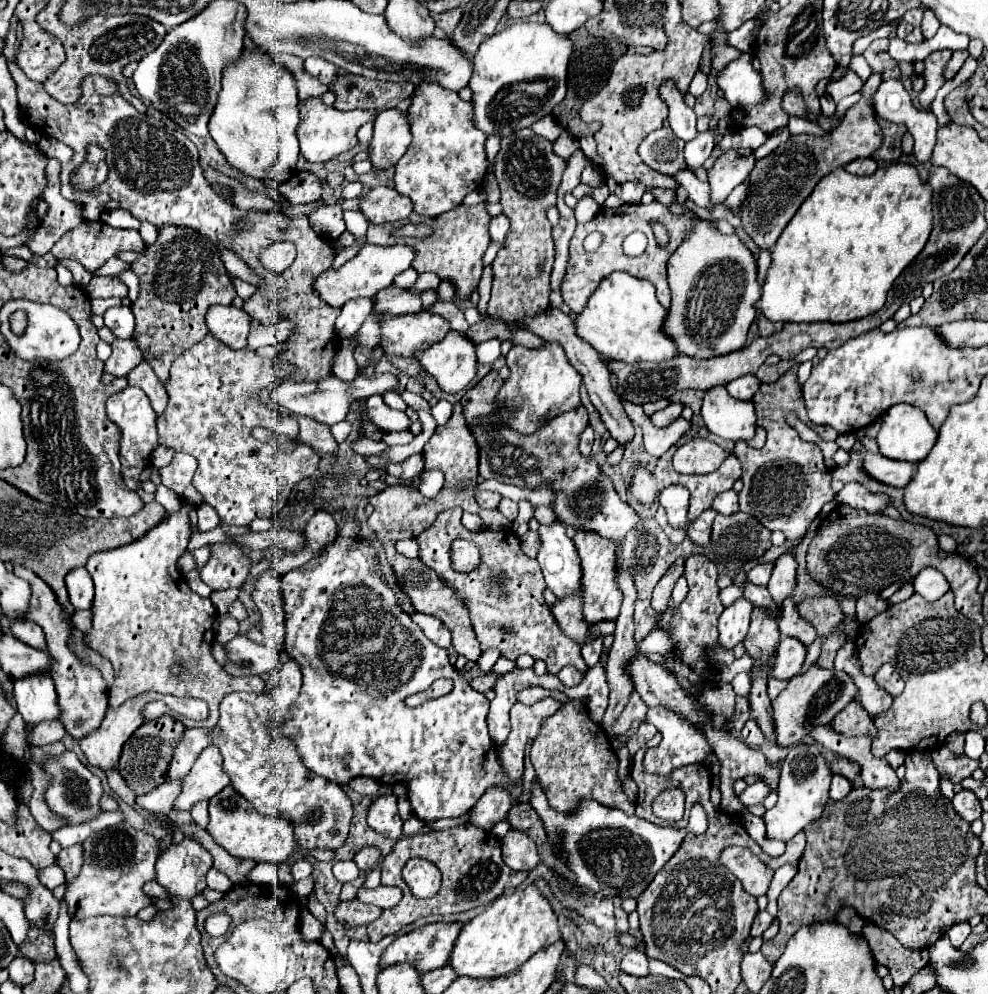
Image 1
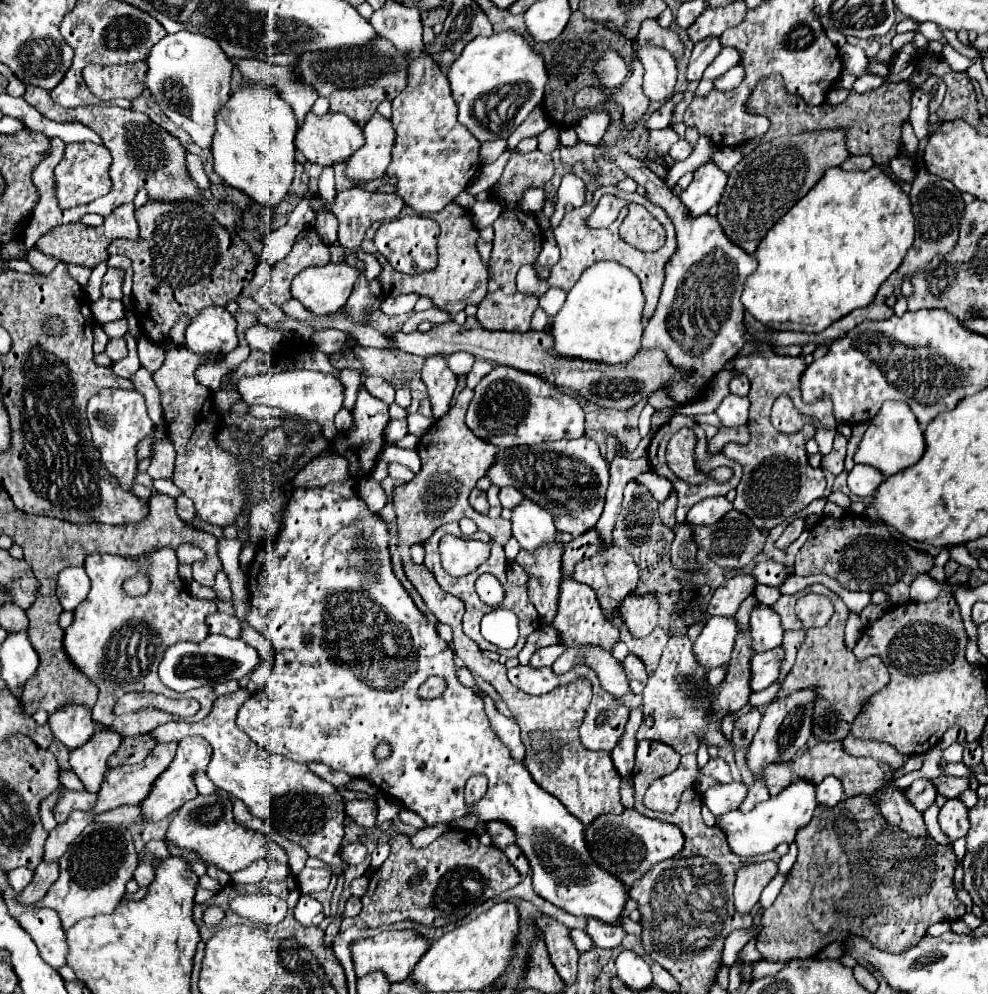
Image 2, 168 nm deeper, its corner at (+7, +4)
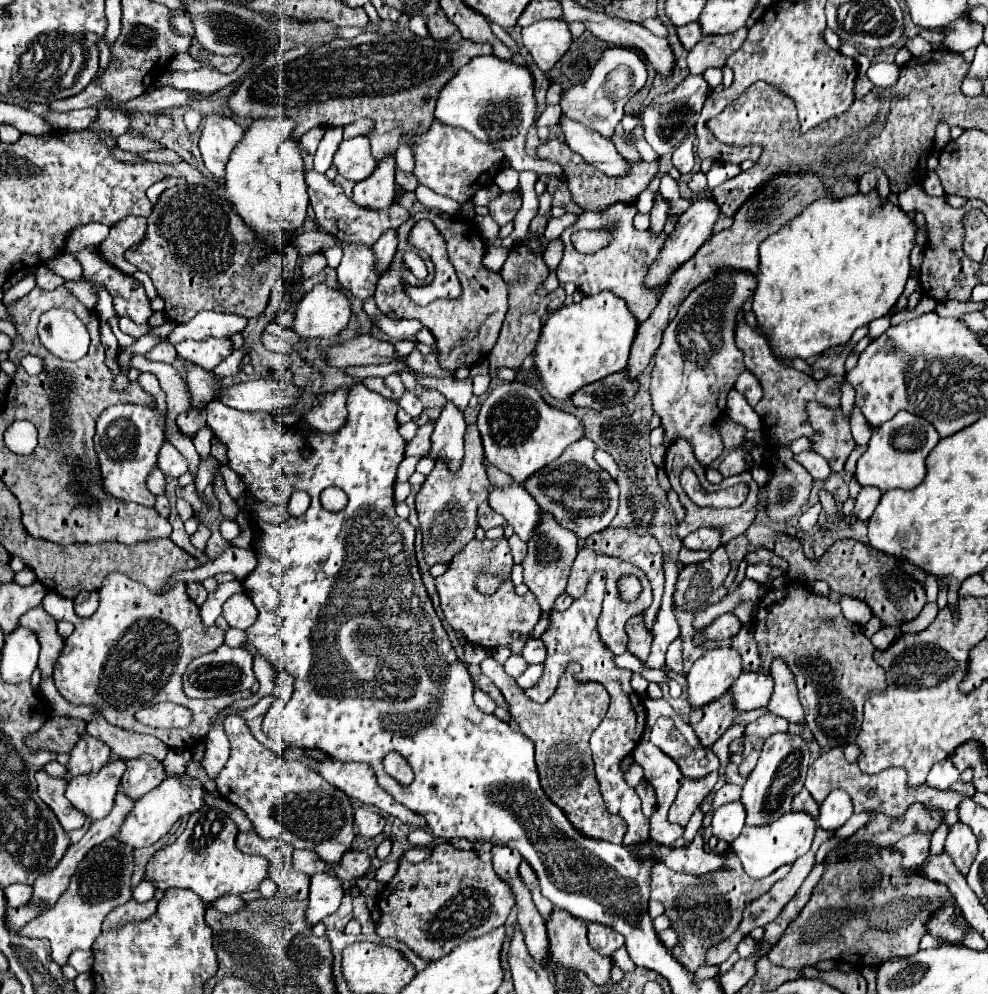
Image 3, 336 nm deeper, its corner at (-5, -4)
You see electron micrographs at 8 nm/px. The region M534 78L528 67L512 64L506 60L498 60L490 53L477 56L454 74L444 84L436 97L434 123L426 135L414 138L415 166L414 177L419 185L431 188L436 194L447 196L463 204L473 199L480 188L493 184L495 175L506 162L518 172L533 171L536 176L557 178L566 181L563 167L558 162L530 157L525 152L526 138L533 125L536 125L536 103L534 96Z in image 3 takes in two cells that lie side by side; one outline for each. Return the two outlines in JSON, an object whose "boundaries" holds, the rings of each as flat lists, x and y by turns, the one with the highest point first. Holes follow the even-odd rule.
{"boundaries":[[[490,53,486,56,477,56,470,60,463,68,454,74,447,84,444,84,436,97,434,111,434,121,448,127,462,128,463,131,470,132,476,140,483,143,493,144,495,148,502,149,507,164,512,166,518,172,533,171,536,176,548,176,557,178,562,183,566,181,563,167,558,162,530,157,525,152,526,138,533,125,536,125,536,103,534,96,534,78,528,67,512,64,506,60,498,60]],[[434,121,426,135,418,135,413,141,412,151,415,159,413,175,419,181,419,185,427,186,436,194,447,196,461,204,472,200,480,188,492,185,500,167,506,164,502,149,476,140,475,136,463,131,462,128,448,127,439,121]]]}

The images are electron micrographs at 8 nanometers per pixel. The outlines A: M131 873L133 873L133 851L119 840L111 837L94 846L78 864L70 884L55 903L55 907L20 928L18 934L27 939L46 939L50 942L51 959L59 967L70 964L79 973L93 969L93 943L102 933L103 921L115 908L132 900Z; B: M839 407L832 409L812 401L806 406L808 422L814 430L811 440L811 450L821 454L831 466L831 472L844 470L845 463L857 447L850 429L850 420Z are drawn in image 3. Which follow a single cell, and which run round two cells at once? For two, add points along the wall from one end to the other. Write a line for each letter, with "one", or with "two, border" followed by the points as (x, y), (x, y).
A: two, border (91, 949), (76, 949), (69, 956), (68, 963)
B: one

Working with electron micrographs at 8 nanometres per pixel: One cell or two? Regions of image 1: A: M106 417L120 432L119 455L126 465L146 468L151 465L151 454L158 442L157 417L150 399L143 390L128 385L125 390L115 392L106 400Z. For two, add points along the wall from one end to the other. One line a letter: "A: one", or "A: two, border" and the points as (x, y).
A: one

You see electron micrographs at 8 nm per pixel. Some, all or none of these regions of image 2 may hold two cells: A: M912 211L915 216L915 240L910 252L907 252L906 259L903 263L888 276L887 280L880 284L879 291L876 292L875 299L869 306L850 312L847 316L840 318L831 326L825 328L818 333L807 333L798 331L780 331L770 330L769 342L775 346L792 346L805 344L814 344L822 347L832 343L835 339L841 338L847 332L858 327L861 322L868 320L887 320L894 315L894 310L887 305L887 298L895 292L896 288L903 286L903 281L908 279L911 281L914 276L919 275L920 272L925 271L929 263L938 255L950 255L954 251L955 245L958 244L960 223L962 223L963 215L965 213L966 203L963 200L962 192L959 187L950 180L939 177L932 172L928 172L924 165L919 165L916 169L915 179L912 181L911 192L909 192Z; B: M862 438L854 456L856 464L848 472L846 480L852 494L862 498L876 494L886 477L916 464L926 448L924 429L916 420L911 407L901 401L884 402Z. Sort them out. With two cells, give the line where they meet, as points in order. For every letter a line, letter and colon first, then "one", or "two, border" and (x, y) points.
A: one
B: two, border (856, 463), (874, 465), (885, 477)

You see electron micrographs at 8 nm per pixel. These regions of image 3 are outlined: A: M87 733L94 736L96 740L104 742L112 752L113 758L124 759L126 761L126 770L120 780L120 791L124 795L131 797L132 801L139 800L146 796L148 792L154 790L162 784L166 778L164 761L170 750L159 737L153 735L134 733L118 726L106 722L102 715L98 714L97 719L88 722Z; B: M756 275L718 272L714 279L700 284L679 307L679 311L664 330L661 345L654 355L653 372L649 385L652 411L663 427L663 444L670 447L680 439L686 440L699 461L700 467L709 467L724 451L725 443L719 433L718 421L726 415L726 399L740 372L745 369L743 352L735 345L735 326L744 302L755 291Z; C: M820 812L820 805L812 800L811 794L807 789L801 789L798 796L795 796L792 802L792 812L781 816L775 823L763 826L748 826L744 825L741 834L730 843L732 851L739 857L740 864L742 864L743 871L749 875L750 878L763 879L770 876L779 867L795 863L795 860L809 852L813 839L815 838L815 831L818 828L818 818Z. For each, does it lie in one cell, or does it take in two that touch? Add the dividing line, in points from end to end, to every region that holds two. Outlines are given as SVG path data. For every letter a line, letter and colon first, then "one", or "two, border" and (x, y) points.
A: two, border (125, 760), (148, 754), (163, 763)
B: one
C: two, border (792, 811), (804, 811), (815, 818)

